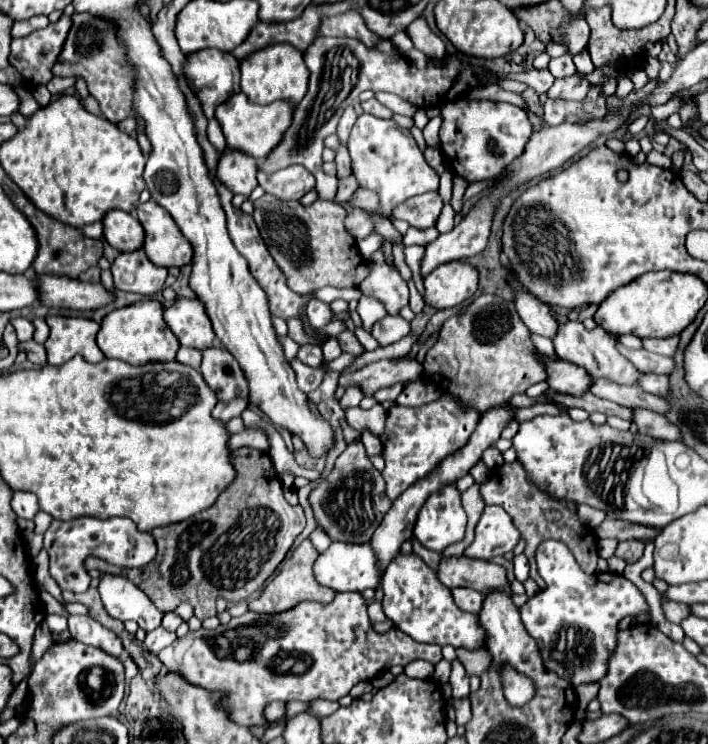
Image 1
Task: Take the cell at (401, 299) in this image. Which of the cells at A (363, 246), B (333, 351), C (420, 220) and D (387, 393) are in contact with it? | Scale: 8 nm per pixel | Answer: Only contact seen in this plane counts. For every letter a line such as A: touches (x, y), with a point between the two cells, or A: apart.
A: touches (373, 252)
B: apart
C: apart
D: apart

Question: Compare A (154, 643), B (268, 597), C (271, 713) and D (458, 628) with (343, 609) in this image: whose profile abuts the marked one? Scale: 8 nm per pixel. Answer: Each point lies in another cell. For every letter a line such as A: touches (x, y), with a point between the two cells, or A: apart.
A: touches (168, 645)
B: touches (294, 605)
C: touches (268, 703)
D: touches (413, 638)

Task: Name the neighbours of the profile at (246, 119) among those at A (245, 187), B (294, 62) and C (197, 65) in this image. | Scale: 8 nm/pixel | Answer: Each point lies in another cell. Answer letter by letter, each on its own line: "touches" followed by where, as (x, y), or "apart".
A: touches (243, 152)
B: touches (265, 104)
C: touches (224, 101)

